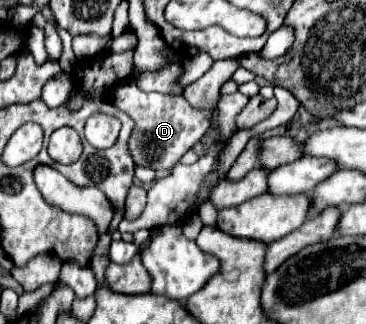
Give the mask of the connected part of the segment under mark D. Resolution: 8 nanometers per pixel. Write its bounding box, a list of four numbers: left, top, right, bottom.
[110,83,212,173]

